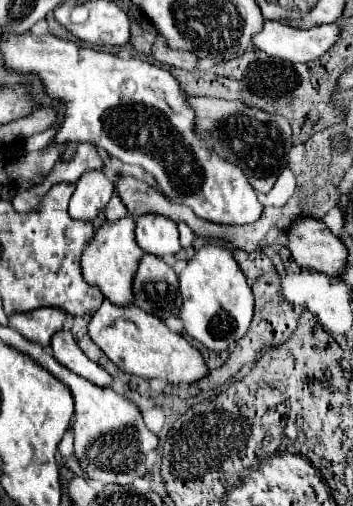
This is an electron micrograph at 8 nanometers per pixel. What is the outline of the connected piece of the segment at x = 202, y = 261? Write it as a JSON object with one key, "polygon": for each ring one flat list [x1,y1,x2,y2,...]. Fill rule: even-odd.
{"polygon":[[204,245,198,249,188,261,186,269,180,273,180,291,184,299,180,319,184,321,188,335,200,341,204,347,212,351,224,351,248,331,252,323,254,295,228,249,218,245]]}

